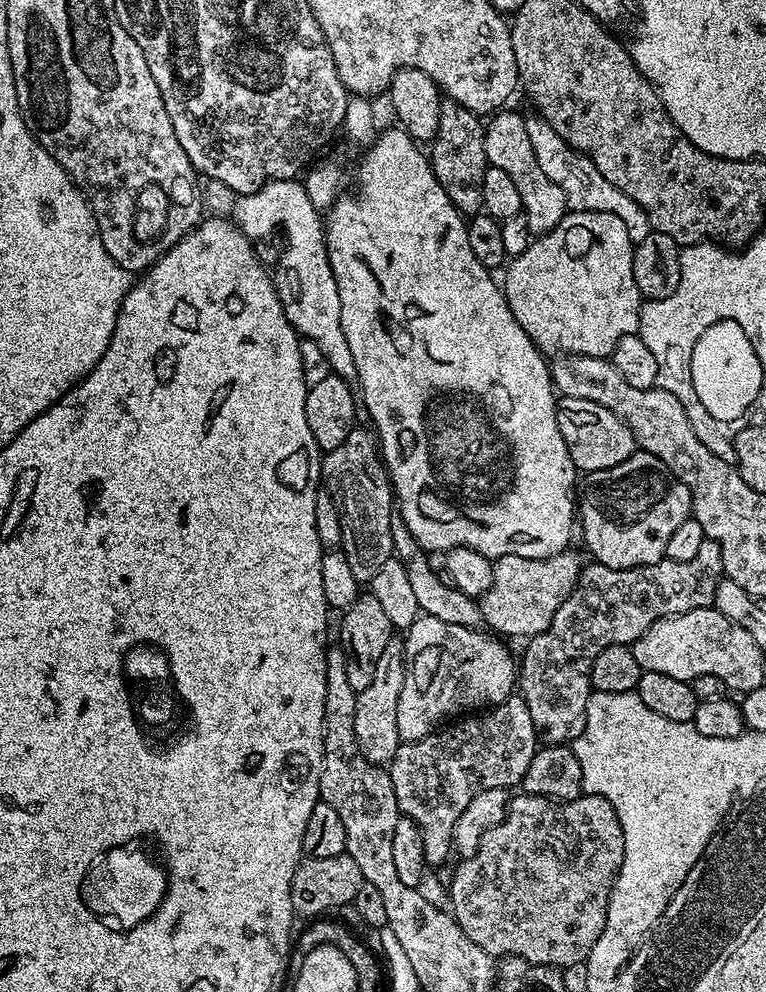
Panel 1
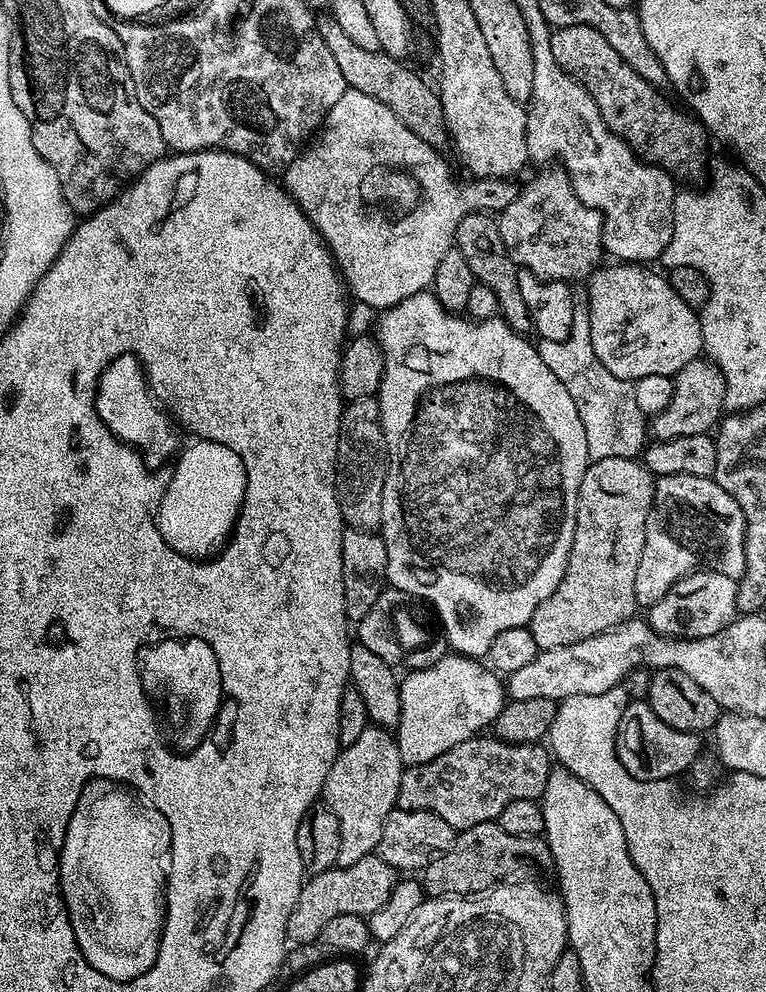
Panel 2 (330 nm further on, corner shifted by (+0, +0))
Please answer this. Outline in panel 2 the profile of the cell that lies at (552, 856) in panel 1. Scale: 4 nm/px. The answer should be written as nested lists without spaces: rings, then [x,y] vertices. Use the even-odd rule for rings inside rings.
[[[497,821],[482,822],[478,826],[463,829],[457,835],[454,846],[446,850],[436,860],[431,860],[422,869],[424,891],[429,897],[440,898],[445,894],[455,894],[460,898],[468,898],[473,894],[483,894],[497,882],[503,881],[507,872],[516,872],[529,860],[538,867],[549,867],[552,855],[547,840],[540,836],[519,836],[506,834]]]

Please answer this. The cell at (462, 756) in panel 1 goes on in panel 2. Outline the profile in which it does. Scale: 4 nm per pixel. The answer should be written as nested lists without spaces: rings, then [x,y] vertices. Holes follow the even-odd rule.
[[[479,734],[453,749],[446,750],[444,754],[439,754],[433,761],[405,767],[396,802],[406,810],[426,810],[438,814],[438,818],[450,822],[452,828],[463,830],[482,822],[499,821],[502,810],[506,810],[510,802],[539,801],[540,795],[546,790],[546,778],[552,773],[552,769],[549,749],[539,743],[508,744],[504,740],[496,739],[495,735]]]

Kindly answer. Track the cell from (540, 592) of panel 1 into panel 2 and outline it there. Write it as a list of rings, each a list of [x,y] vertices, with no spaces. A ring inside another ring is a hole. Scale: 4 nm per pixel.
[[[602,458],[601,460],[593,460],[589,463],[586,474],[582,478],[582,486],[578,486],[576,525],[574,526],[572,549],[568,555],[566,574],[562,574],[562,582],[558,582],[558,590],[554,590],[554,594],[550,594],[550,598],[546,598],[546,602],[542,602],[542,606],[538,606],[538,610],[534,610],[532,621],[527,625],[527,628],[534,634],[534,642],[541,650],[553,648],[554,646],[570,646],[574,642],[582,642],[586,638],[594,638],[598,634],[602,634],[611,628],[616,628],[619,624],[623,624],[625,620],[631,620],[637,615],[638,605],[634,598],[634,577],[638,575],[638,561],[642,559],[642,546],[646,546],[646,518],[652,509],[652,499],[654,498],[655,489],[656,482],[652,473],[644,467],[639,459]]]

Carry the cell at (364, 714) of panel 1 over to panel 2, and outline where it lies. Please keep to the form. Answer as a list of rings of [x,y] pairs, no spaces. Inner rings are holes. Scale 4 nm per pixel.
[[[369,726],[362,730],[358,742],[341,747],[334,766],[330,766],[322,800],[332,811],[334,818],[338,818],[338,868],[354,866],[358,858],[366,858],[375,853],[378,838],[382,838],[382,826],[386,826],[386,818],[392,813],[392,809],[397,807],[396,799],[405,764],[399,756],[396,739],[389,729]]]

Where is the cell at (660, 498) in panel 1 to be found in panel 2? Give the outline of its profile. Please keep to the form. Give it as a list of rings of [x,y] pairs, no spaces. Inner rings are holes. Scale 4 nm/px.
[[[670,474],[655,477],[656,489],[652,509],[646,518],[646,546],[642,546],[642,559],[638,561],[638,575],[634,577],[634,598],[641,609],[647,610],[684,576],[697,570],[726,574],[739,581],[746,566],[744,545],[744,515],[734,498],[722,490],[715,480],[694,474]]]

